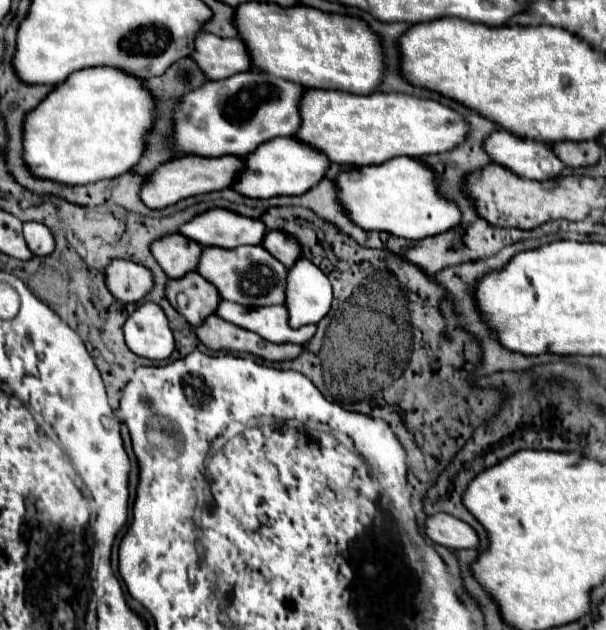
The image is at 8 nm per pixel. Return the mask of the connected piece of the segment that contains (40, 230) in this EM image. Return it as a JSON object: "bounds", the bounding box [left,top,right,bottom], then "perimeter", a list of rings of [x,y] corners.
{"bounds":[23,223,55,257],"perimeter":[[[23,223],[23,237],[27,239],[27,247],[35,257],[45,257],[55,249],[51,231],[41,223]]]}

